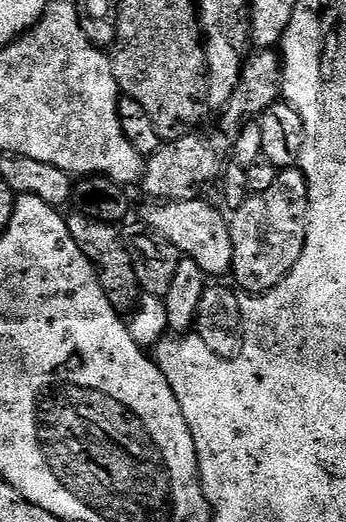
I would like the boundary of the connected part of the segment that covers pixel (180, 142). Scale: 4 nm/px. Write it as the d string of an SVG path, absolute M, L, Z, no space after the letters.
M260 48L255 51L247 59L245 66L242 68L242 76L238 88L234 92L234 96L230 100L230 104L223 111L224 123L221 124L220 130L224 134L220 134L217 138L207 138L201 132L193 132L182 136L175 140L168 140L161 145L157 154L151 155L147 159L144 167L144 176L142 179L142 187L149 194L149 199L155 200L157 203L161 202L181 202L182 200L190 200L191 198L201 197L205 192L204 189L225 173L226 158L224 153L232 146L232 138L236 138L240 134L240 129L244 126L244 121L247 118L255 119L257 116L269 110L275 102L281 101L282 98L282 58L275 49Z

